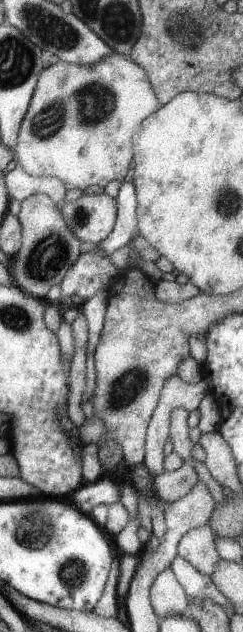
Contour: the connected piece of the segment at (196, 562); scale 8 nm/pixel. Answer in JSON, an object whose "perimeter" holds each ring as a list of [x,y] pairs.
{"perimeter":[[[209,525],[191,529],[178,544],[178,555],[189,563],[190,571],[199,571],[211,576],[220,559],[216,536]]]}

